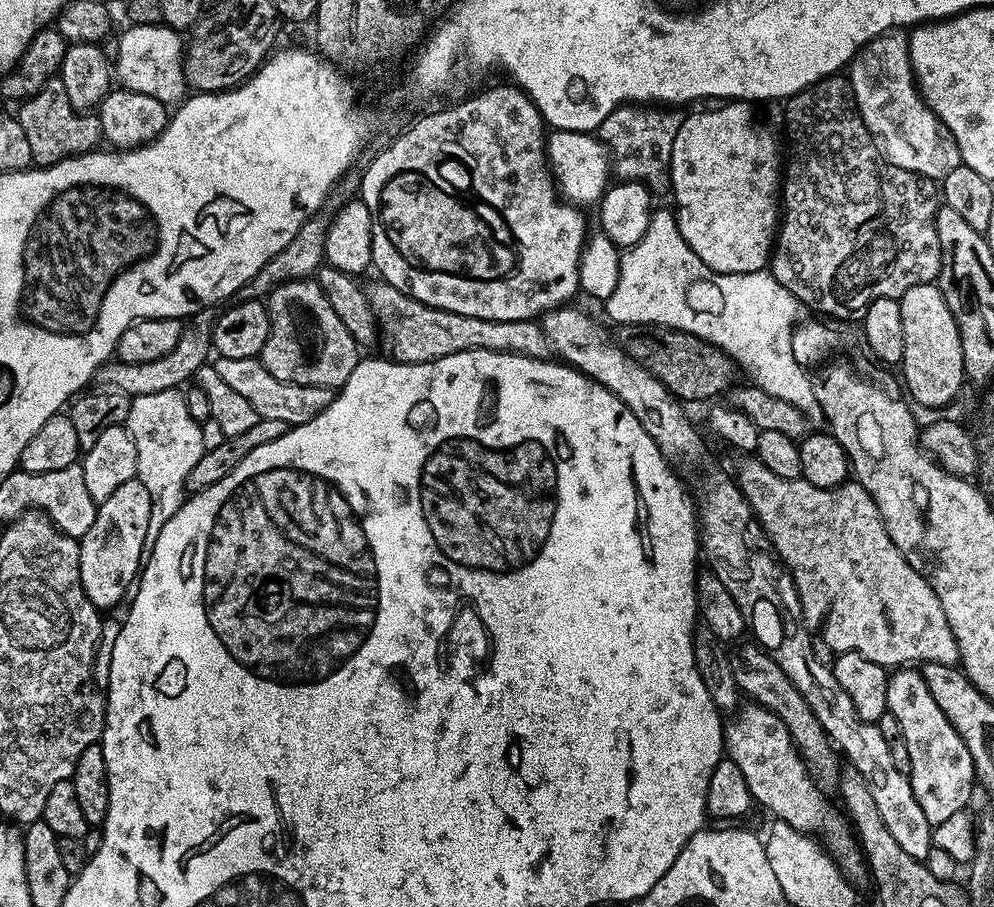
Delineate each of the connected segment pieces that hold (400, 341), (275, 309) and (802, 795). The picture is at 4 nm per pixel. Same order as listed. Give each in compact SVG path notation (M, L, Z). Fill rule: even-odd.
M377 279L375 283L366 288L369 308L376 320L379 339L384 339L384 348L388 351L385 353L398 364L421 364L470 350L509 352L535 360L546 360L553 355L552 347L546 342L546 334L533 320L498 322L454 314L450 310L423 304L413 296L399 292L385 280Z
M315 279L285 280L266 298L269 330L259 361L274 378L298 386L339 390L362 359L361 345L346 330Z
M751 702L745 703L735 716L736 721L729 723L724 729L724 751L727 759L732 760L738 770L742 770L742 778L746 778L746 786L753 801L769 808L776 820L785 820L801 832L820 834L824 828L823 839L849 881L857 882L863 876L865 879L866 860L849 821L843 815L840 817L832 813L832 808L824 797L827 796L825 789L820 787L804 765L784 723L773 712L767 712L760 704Z

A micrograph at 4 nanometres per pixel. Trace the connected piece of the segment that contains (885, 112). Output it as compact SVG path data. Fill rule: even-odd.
M903 31L884 32L878 38L865 44L850 61L850 87L852 98L856 102L856 111L868 127L868 133L876 141L888 163L902 170L910 170L915 176L937 182L943 181L950 170L954 170L960 162L960 151L945 124L928 109L928 103L921 96L916 77L912 74L912 63L908 53L908 36Z

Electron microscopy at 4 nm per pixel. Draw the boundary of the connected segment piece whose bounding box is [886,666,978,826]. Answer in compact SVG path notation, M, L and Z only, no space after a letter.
M904 666L889 675L886 702L888 711L898 718L902 738L906 738L906 750L910 750L910 779L914 798L918 798L918 806L922 806L926 822L935 826L969 807L972 783L978 780L976 763L966 742L957 734L946 714L942 714L942 706L934 702L934 694L930 694L923 675L919 671L912 671L916 670Z

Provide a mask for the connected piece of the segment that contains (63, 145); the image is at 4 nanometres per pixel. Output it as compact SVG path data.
M58 78L47 80L38 90L38 94L28 97L19 105L18 119L26 134L26 142L30 142L30 154L37 165L56 164L68 156L78 156L82 152L91 152L101 143L104 131L100 125L100 117L87 111L75 109L70 104L69 95Z

